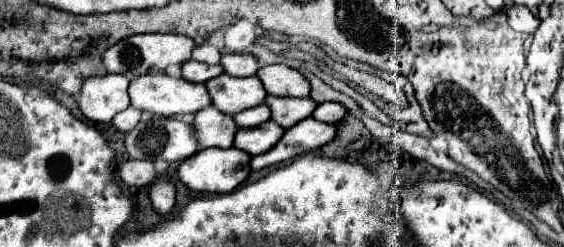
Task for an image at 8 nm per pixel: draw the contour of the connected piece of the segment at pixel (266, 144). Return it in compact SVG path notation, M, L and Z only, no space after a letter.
M268 120L256 128L240 128L234 138L234 148L244 150L248 154L262 154L270 150L284 134L284 128L280 128L276 122Z

